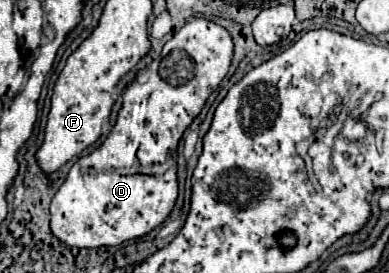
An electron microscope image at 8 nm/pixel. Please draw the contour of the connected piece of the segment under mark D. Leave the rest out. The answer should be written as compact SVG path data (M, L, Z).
M192 19L180 31L176 31L174 37L164 45L162 55L158 59L158 67L156 69L148 67L148 81L144 85L132 81L124 89L122 95L124 101L114 129L96 151L80 157L72 165L66 181L52 199L50 229L64 245L88 249L120 245L124 241L150 233L170 215L178 197L178 181L176 181L178 141L184 129L202 111L210 93L220 85L224 75L228 73L232 49L234 49L232 37L224 27L208 19Z

